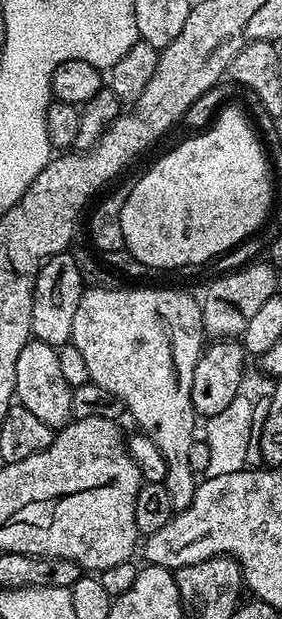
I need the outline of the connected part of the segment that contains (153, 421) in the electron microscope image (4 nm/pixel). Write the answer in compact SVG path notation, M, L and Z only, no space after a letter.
M86 287L79 298L79 310L75 310L71 342L79 354L83 354L83 362L87 362L90 381L109 392L110 397L118 396L133 415L134 422L141 427L138 429L159 446L167 462L164 485L174 513L191 506L191 498L195 498L199 483L191 466L191 446L195 439L193 427L199 423L191 402L191 378L195 378L195 366L203 351L201 304L196 299L193 301L187 293L176 292L173 288Z

